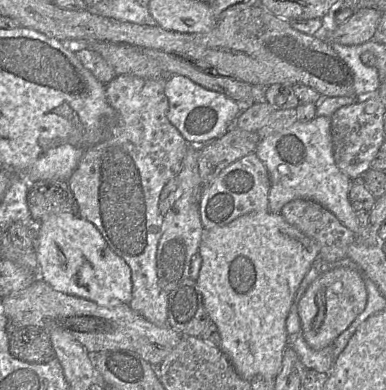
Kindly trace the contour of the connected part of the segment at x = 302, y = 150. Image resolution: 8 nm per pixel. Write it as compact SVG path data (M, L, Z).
M316 116L313 120L306 123L296 121L291 127L261 140L254 153L263 162L270 177L270 212L281 214L282 208L292 200L312 200L332 212L343 225L356 235L361 235L361 228L357 220L357 212L353 209L349 201L351 179L338 168L334 159L331 118Z

